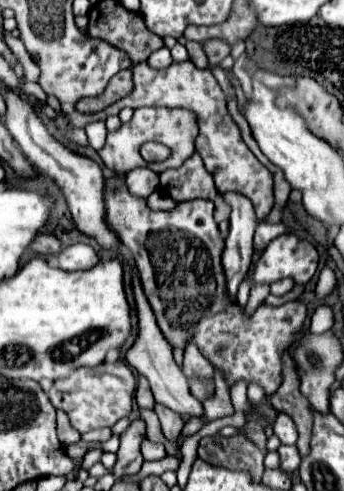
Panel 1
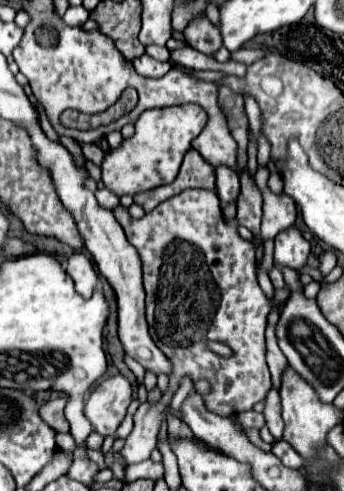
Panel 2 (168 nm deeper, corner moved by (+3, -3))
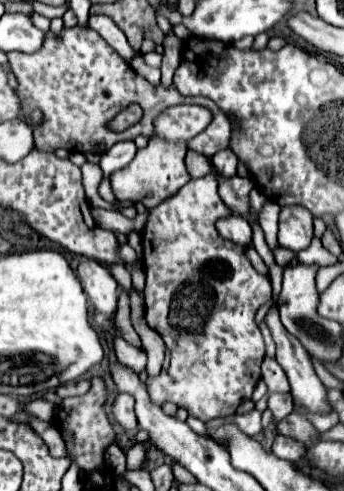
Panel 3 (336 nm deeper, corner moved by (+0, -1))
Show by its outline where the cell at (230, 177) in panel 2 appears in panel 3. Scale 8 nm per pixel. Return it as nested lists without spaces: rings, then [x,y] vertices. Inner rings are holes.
[[[225,148],[225,150],[217,152],[217,154],[213,154],[211,160],[213,160],[213,164],[215,164],[215,168],[217,168],[217,172],[221,176],[229,176],[231,178],[231,176],[237,174],[239,160],[237,160],[237,156],[235,156],[235,152],[231,148]]]

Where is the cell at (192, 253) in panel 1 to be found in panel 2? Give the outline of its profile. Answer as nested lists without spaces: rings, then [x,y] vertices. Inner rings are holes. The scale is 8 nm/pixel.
[[[182,192],[158,204],[154,212],[148,212],[140,220],[132,218],[128,208],[120,204],[112,212],[124,228],[128,242],[140,254],[150,336],[174,368],[170,392],[156,406],[146,402],[134,414],[134,430],[120,450],[120,456],[130,466],[148,460],[156,448],[162,416],[182,376],[190,376],[192,380],[206,378],[210,382],[212,392],[204,396],[204,404],[220,416],[252,410],[256,402],[266,398],[272,388],[264,360],[264,330],[270,302],[256,280],[254,246],[242,240],[234,226],[224,222],[216,192]],[[208,340],[228,344],[234,356],[214,356],[206,348]]]

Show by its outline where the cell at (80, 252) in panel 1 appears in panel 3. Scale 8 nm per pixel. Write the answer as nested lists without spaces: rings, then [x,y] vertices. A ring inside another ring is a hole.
[[[85,260],[79,264],[79,280],[93,302],[95,310],[105,314],[111,326],[115,328],[115,310],[117,310],[117,288],[119,284],[111,276],[111,272],[97,260]]]

